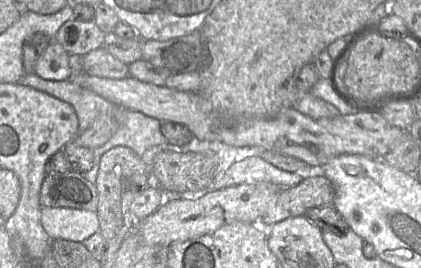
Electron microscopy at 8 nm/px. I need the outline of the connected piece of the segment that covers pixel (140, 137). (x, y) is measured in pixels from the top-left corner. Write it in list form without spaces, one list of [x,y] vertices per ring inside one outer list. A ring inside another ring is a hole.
[[[116,105],[114,117],[119,123],[117,132],[105,144],[94,149],[93,166],[85,173],[85,177],[94,184],[96,184],[101,158],[112,148],[118,146],[131,148],[145,160],[151,170],[151,163],[159,152],[178,147],[168,143],[161,130],[161,121],[156,118],[127,110],[119,105]]]

